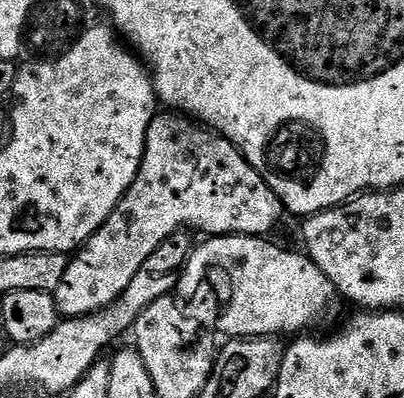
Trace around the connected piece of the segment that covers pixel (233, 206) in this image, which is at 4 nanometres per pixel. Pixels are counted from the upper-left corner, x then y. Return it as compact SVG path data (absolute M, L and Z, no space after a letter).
M165 110L154 116L147 130L143 162L135 182L123 194L123 198L111 210L107 222L91 234L91 238L77 249L70 259L67 270L53 291L52 298L62 317L93 316L99 310L111 306L131 286L131 278L139 274L139 266L159 250L159 246L170 236L178 235L182 229L193 227L209 236L260 236L268 237L269 231L283 217L281 200L271 190L268 179L252 168L247 158L219 132L202 126L196 119L173 110Z

